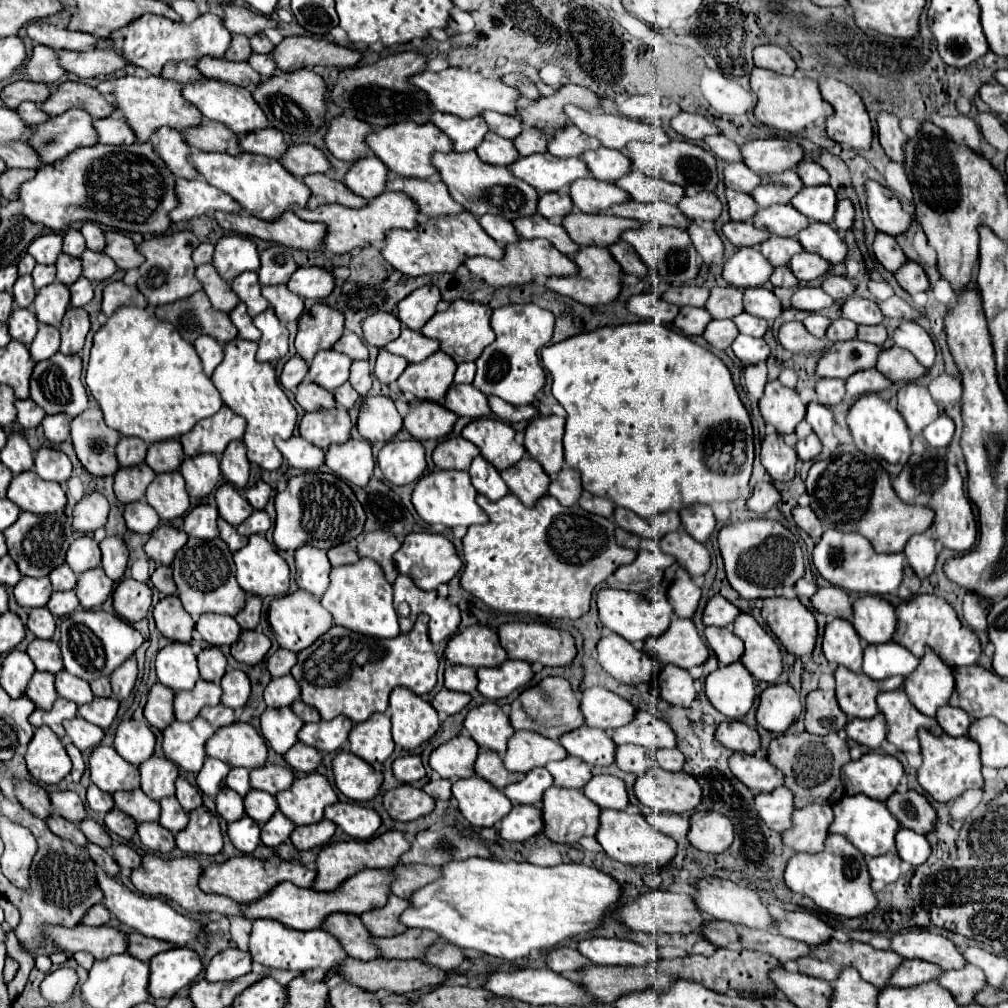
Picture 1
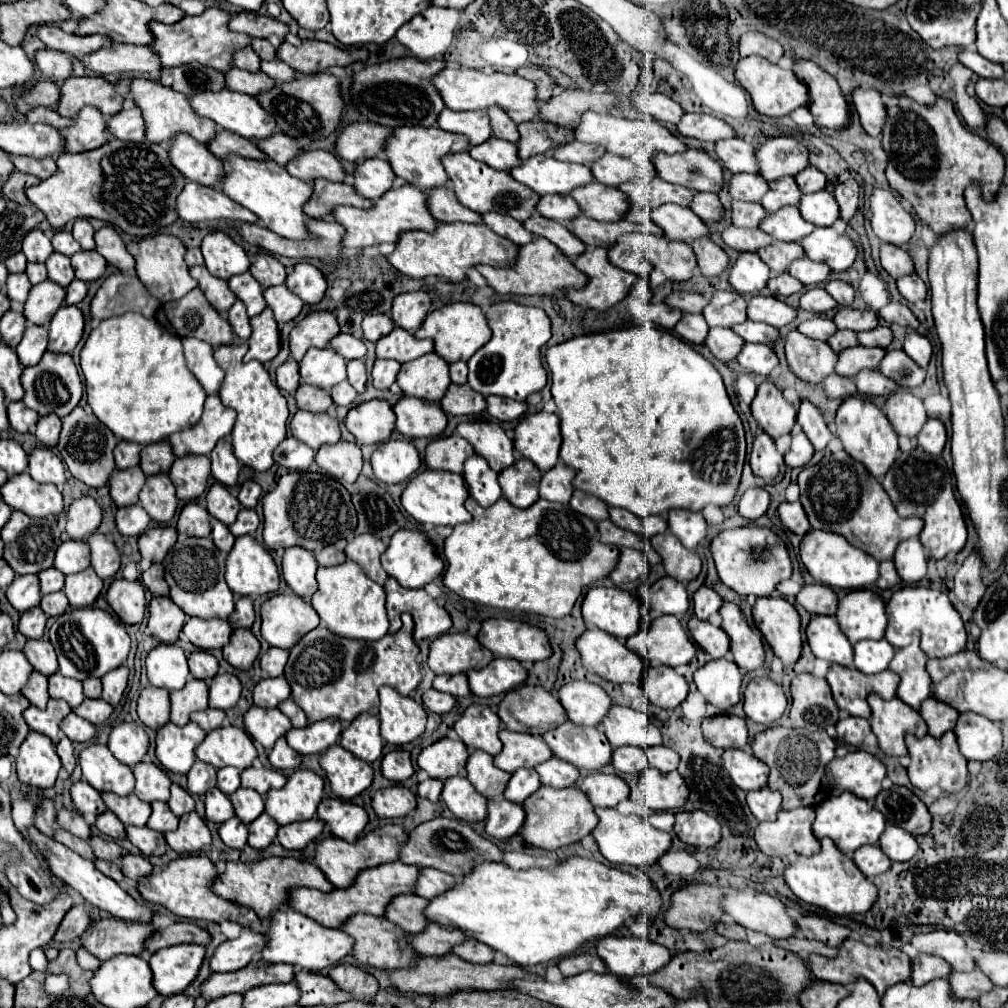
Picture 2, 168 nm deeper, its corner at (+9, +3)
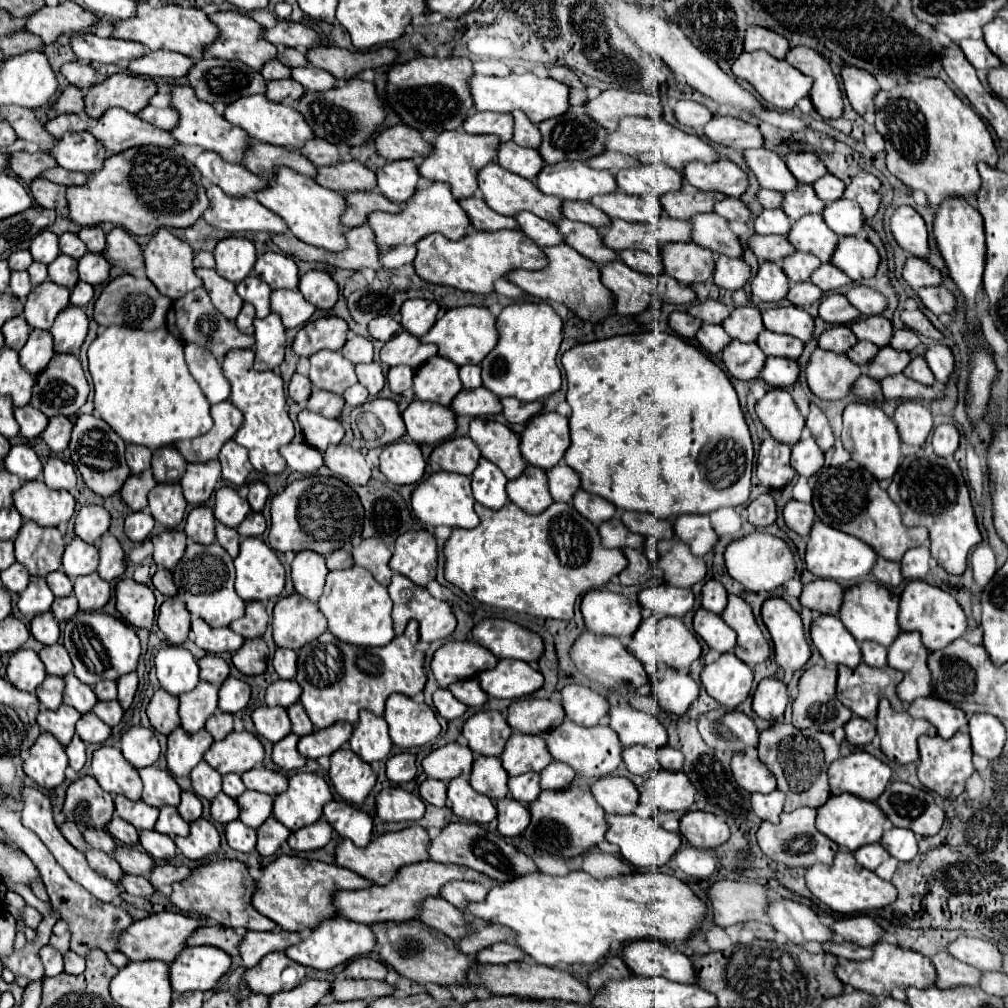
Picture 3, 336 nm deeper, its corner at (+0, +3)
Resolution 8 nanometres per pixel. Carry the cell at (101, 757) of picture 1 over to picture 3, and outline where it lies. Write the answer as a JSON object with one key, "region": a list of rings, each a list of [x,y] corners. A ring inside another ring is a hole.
{"region":[[[100,747],[92,755],[92,775],[110,795],[124,795],[138,801],[142,795],[142,779],[138,771],[124,759],[116,747]]]}

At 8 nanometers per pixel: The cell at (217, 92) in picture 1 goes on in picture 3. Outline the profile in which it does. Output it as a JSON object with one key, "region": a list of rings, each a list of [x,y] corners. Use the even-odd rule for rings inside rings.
{"region":[[[250,95],[250,97],[242,97],[242,99],[234,101],[232,105],[226,107],[224,117],[232,125],[242,127],[252,139],[258,139],[258,141],[270,143],[270,145],[280,145],[280,147],[288,147],[288,149],[300,149],[308,139],[314,137],[314,133],[310,131],[310,125],[302,119],[302,113],[298,113],[290,105],[274,103],[274,101],[266,99],[264,95]]]}

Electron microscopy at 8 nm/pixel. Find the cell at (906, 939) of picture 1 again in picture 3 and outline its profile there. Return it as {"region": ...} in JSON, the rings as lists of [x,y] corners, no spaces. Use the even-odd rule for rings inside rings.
{"region":[[[962,935],[954,943],[950,943],[946,947],[946,951],[952,957],[956,957],[980,971],[1000,971],[1002,969],[1002,953],[998,951],[998,947],[984,939],[978,939],[978,937]]]}

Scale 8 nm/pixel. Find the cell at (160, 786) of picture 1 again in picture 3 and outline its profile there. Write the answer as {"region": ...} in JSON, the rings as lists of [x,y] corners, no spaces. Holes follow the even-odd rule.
{"region":[[[150,765],[140,769],[140,777],[144,781],[144,793],[142,793],[144,803],[152,807],[162,807],[162,805],[176,807],[180,803],[182,789],[174,781],[172,773],[160,769],[158,765]]]}

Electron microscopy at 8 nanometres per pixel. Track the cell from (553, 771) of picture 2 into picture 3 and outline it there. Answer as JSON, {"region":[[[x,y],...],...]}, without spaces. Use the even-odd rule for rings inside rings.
{"region":[[[552,761],[540,773],[540,789],[542,791],[560,791],[560,789],[566,789],[572,783],[574,777],[576,777],[576,773],[568,765]]]}

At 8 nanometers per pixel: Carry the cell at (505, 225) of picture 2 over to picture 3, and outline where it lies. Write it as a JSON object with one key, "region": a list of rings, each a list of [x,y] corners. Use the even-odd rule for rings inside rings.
{"region":[[[520,213],[516,215],[516,221],[520,223],[520,229],[540,247],[550,247],[550,245],[560,245],[564,243],[564,237],[560,235],[558,227],[554,223],[548,223],[544,219],[540,219],[534,213]]]}

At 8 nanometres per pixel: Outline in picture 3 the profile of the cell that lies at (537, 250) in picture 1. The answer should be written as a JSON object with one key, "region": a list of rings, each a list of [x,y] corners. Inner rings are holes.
{"region":[[[566,243],[544,247],[544,253],[548,257],[548,267],[544,267],[542,271],[512,271],[506,275],[506,279],[534,297],[564,303],[584,321],[604,321],[614,305],[614,295],[602,285],[600,269],[596,267],[596,263],[582,257],[576,249]]]}

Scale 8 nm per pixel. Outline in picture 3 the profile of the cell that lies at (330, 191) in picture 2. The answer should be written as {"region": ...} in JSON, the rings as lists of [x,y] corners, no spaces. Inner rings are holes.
{"region":[[[368,191],[368,193],[348,193],[346,197],[346,213],[342,215],[342,225],[348,229],[360,227],[368,221],[368,215],[372,211],[386,211],[386,213],[398,213],[400,205],[388,201],[384,195]]]}

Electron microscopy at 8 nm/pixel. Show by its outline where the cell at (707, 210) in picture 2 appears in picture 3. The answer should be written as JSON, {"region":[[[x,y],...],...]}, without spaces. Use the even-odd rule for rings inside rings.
{"region":[[[726,197],[724,201],[718,201],[714,205],[714,213],[722,215],[724,219],[728,219],[730,229],[739,236],[747,232],[748,226],[746,221],[752,219],[750,209],[740,199],[734,199],[734,197]],[[736,221],[744,221],[744,231],[741,223],[738,223],[739,225],[737,226]]]}

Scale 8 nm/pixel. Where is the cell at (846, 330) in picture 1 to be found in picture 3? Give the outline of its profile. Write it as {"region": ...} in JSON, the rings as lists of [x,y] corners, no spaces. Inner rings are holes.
{"region":[[[858,341],[856,347],[852,347],[846,355],[854,363],[858,363],[860,367],[866,367],[866,365],[870,365],[870,359],[874,359],[874,355],[878,355],[878,347],[874,343],[868,343],[868,341]]]}

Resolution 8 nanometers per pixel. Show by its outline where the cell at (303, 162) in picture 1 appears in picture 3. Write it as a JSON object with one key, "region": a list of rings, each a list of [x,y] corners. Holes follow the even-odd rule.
{"region":[[[348,159],[332,167],[318,167],[318,185],[340,191],[340,193],[350,193],[350,191],[374,191],[376,189],[376,173],[364,167],[362,163]]]}

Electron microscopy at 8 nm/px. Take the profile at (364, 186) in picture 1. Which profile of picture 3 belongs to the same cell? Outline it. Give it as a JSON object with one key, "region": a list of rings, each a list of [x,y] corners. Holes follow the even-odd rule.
{"region":[[[394,161],[376,171],[378,187],[394,203],[406,203],[418,187],[418,165],[414,161]]]}

